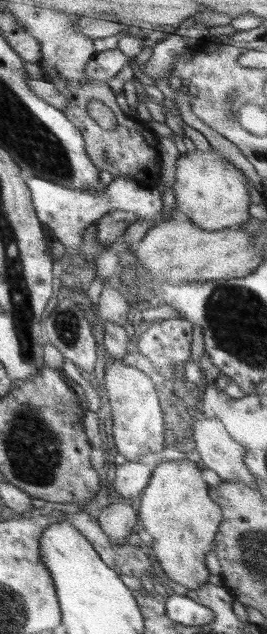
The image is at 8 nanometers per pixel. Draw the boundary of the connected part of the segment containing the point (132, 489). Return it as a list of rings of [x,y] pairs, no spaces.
[[[120,461],[116,468],[113,486],[117,494],[125,498],[138,498],[149,484],[151,469],[142,462]]]

